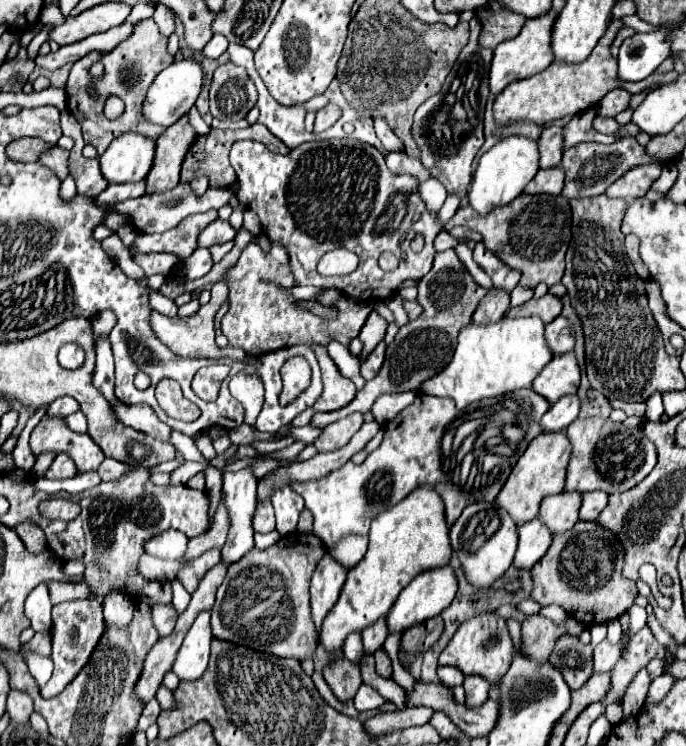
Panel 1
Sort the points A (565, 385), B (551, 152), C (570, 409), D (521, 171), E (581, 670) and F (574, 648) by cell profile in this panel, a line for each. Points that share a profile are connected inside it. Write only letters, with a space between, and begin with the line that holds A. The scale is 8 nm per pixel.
A
B
C
D
E F

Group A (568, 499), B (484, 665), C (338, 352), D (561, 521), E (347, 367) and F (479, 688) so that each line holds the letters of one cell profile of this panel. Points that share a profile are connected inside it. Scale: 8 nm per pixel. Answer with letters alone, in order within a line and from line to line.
A D
B
C E
F

